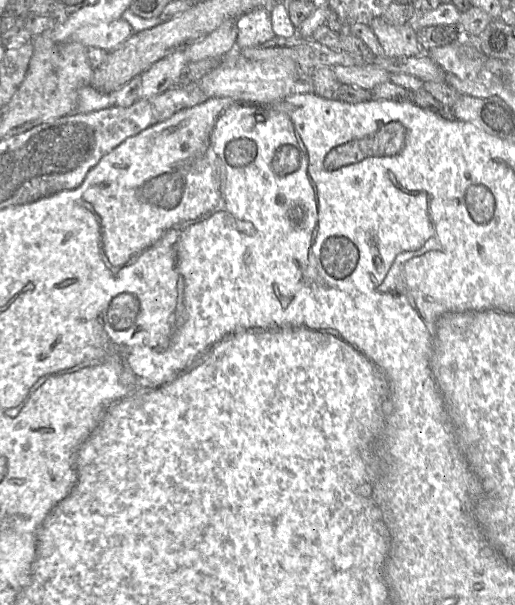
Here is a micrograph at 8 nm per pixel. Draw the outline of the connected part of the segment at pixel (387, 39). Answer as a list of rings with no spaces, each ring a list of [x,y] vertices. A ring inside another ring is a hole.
[[[381,16],[369,23],[386,57],[412,57],[422,52],[416,38],[416,31],[409,25],[391,25]]]

